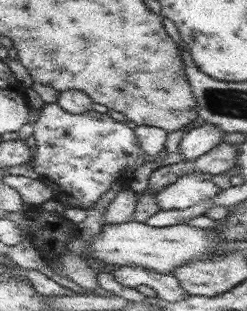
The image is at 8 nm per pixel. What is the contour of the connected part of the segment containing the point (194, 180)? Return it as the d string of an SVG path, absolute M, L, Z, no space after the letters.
M195 172L195 174L179 176L175 184L163 188L157 194L155 202L159 206L159 212L161 210L187 210L187 208L207 202L209 198L215 198L219 190L221 188L211 178L199 176Z

